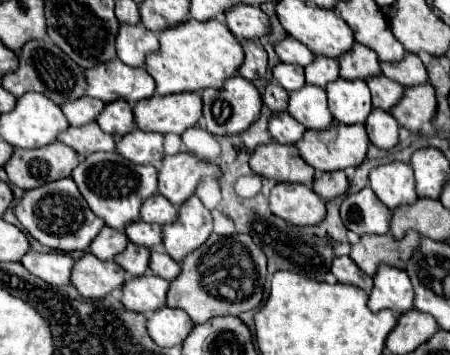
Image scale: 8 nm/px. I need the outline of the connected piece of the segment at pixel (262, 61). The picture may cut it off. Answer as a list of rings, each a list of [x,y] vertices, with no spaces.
[[[242,40],[240,42],[246,58],[242,68],[238,70],[240,76],[244,76],[246,80],[256,80],[256,78],[266,78],[268,72],[268,54],[264,50],[264,46],[258,40]]]

